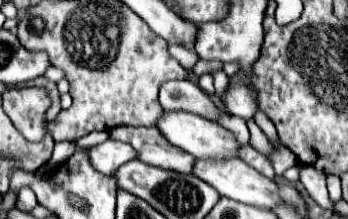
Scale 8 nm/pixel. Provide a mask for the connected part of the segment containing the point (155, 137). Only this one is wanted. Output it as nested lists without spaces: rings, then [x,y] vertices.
[[[117,126],[109,132],[109,138],[127,142],[135,148],[137,158],[145,164],[159,166],[159,168],[169,168],[175,172],[191,172],[191,166],[195,158],[187,154],[185,150],[179,150],[177,146],[171,146],[159,130],[151,128],[131,128],[131,126]]]

